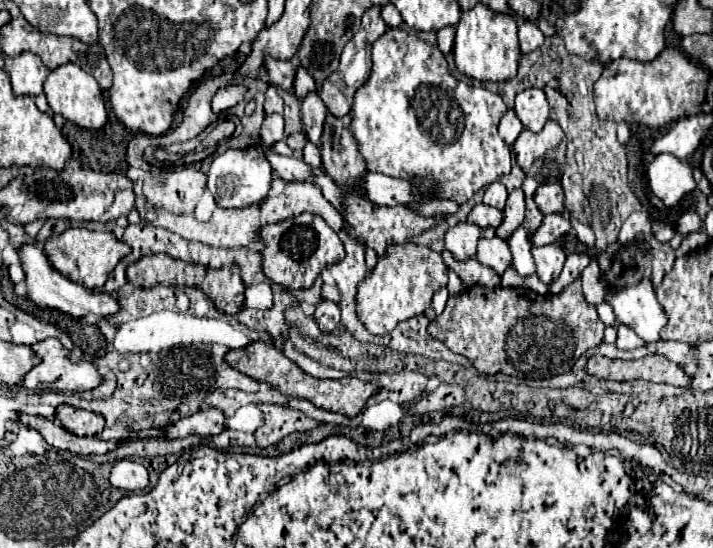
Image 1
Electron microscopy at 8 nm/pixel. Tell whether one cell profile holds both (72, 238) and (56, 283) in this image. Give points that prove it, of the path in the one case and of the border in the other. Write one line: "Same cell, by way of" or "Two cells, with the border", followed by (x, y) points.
Two cells, with the border (43, 245), (50, 264), (62, 276), (66, 276), (72, 282), (82, 284), (88, 290), (102, 290)

